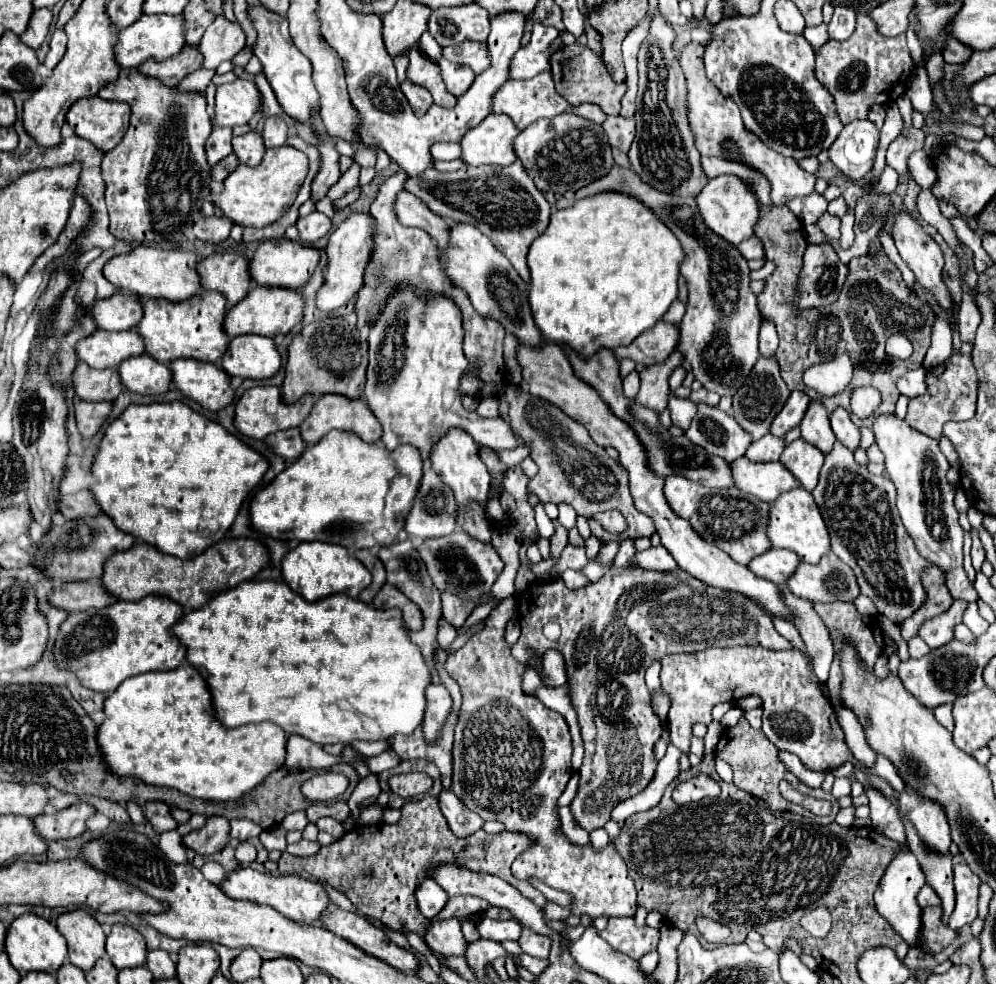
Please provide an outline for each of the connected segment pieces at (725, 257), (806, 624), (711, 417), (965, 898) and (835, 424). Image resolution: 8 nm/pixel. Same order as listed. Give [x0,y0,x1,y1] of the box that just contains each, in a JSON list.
[[576,165,760,395],[782,587,834,683],[686,403,752,463],[948,863,980,929],[830,407,860,449]]

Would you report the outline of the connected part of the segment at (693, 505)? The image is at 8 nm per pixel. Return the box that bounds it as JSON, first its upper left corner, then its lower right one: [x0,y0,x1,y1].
[664,475,770,565]

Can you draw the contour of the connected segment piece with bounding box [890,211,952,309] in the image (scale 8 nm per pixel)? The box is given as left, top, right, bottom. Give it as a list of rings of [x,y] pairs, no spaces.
[[[898,211],[894,215],[894,223],[892,223],[892,229],[890,229],[892,237],[894,237],[894,243],[902,255],[902,259],[908,263],[908,267],[914,271],[918,283],[930,291],[936,299],[936,303],[942,307],[942,309],[950,309],[952,307],[952,299],[950,299],[950,293],[946,289],[946,285],[942,283],[942,267],[944,267],[944,259],[942,259],[942,251],[940,247],[936,245],[936,241],[922,229],[922,225],[918,223],[918,219],[914,219],[910,213],[906,211]]]

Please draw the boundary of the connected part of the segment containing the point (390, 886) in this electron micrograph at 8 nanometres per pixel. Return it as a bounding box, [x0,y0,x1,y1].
[278,797,534,939]

